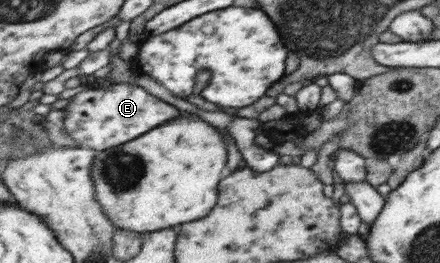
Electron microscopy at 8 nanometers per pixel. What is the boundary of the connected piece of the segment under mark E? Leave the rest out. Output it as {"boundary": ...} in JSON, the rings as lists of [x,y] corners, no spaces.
{"boundary":[[[111,83],[106,89],[92,87],[83,90],[72,97],[69,105],[62,110],[65,112],[63,131],[80,147],[91,148],[96,152],[127,143],[179,115],[179,111],[169,103],[163,103],[145,89],[128,83]]]}

